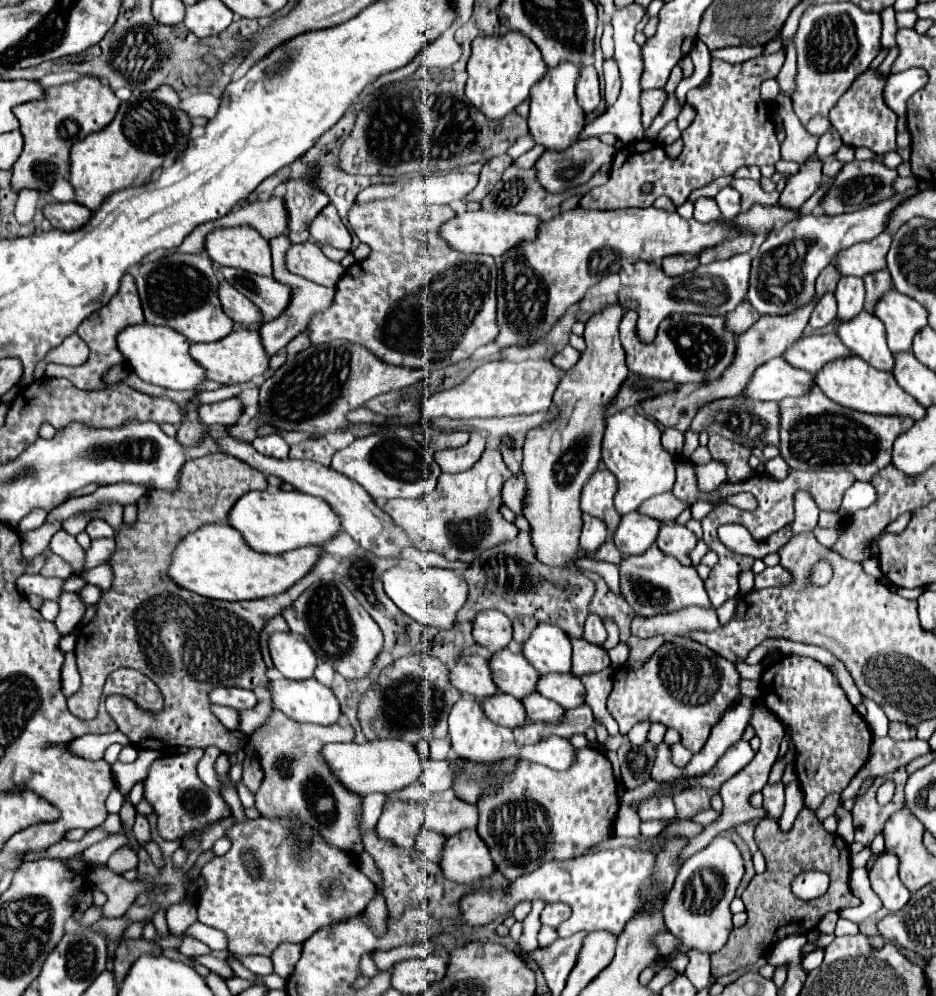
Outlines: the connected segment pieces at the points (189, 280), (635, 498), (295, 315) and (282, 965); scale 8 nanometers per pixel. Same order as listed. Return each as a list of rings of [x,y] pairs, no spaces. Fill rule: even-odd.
[[[174,252],[160,258],[160,262],[142,262],[136,270],[136,284],[146,322],[170,326],[190,342],[214,342],[232,332],[234,322],[222,312],[218,300],[220,282],[212,272],[212,262],[206,254]]]
[[[618,412],[614,416],[606,416],[602,462],[618,480],[618,492],[614,496],[618,514],[634,512],[650,496],[672,490],[676,480],[672,454],[668,454],[660,444],[660,428],[650,418],[640,414]]]
[[[286,234],[278,236],[278,240],[270,240],[270,248],[272,248],[272,260],[274,260],[274,278],[288,284],[294,292],[292,296],[292,302],[290,302],[290,308],[286,308],[286,312],[276,320],[276,322],[270,322],[270,324],[264,324],[260,328],[260,338],[262,338],[262,346],[266,350],[268,356],[274,356],[278,350],[282,350],[294,336],[298,336],[304,328],[306,328],[306,322],[310,322],[310,314],[314,312],[320,312],[322,308],[328,308],[332,298],[334,298],[334,288],[326,288],[326,286],[320,286],[316,282],[310,282],[302,276],[294,276],[290,272],[286,272],[284,268],[284,256],[286,256],[286,250],[290,248],[290,242],[286,240]]]
[[[280,944],[272,952],[274,972],[282,978],[290,978],[290,974],[294,972],[296,962],[300,960],[300,952],[302,952],[302,944]]]

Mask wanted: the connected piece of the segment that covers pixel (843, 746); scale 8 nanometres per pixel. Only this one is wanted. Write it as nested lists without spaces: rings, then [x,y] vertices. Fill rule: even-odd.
[[[784,656],[784,658],[768,664],[760,678],[760,690],[762,690],[760,696],[762,696],[764,704],[768,706],[768,710],[782,720],[784,728],[790,732],[790,738],[796,744],[796,760],[794,760],[796,776],[802,786],[802,792],[804,792],[806,808],[816,810],[828,794],[832,794],[832,792],[840,794],[850,784],[850,780],[856,776],[856,772],[866,764],[868,748],[870,748],[870,740],[872,740],[868,724],[852,708],[844,690],[840,688],[838,680],[834,678],[834,674],[824,664],[820,664],[818,660],[812,660],[812,658]]]

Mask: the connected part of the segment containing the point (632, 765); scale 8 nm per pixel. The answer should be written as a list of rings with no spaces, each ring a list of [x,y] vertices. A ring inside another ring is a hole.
[[[654,722],[648,732],[648,738],[642,746],[624,744],[618,748],[622,782],[628,790],[638,788],[640,784],[648,782],[648,774],[650,774],[654,758],[656,758],[656,746],[664,740],[664,734],[666,734],[666,726]]]

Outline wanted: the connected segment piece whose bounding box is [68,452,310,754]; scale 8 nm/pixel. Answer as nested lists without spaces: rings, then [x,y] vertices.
[[[216,452],[188,460],[180,470],[176,492],[148,492],[138,500],[136,522],[132,526],[122,524],[122,528],[114,536],[116,552],[108,560],[114,574],[112,588],[102,590],[94,618],[78,632],[74,652],[78,672],[82,676],[82,686],[74,696],[68,698],[68,710],[74,716],[82,720],[92,720],[96,716],[98,702],[102,696],[102,682],[106,682],[108,674],[112,674],[118,668],[134,668],[140,670],[144,676],[148,676],[152,682],[156,682],[156,686],[162,690],[164,710],[158,712],[158,716],[150,716],[148,712],[138,712],[138,708],[134,708],[134,704],[130,704],[130,700],[126,700],[124,696],[108,698],[110,716],[114,716],[120,732],[124,732],[132,744],[140,746],[142,750],[162,750],[176,746],[188,746],[188,748],[218,746],[226,754],[234,754],[244,748],[246,736],[242,732],[230,732],[218,722],[218,718],[210,712],[208,694],[218,686],[240,686],[250,690],[260,684],[268,686],[266,664],[258,648],[260,630],[264,628],[268,618],[288,608],[310,586],[310,574],[300,582],[296,582],[294,588],[288,588],[278,596],[268,596],[250,602],[220,602],[194,596],[192,592],[182,592],[182,588],[166,580],[166,568],[170,566],[170,552],[178,546],[178,540],[198,530],[200,526],[226,522],[234,502],[254,488],[268,488],[266,476],[262,472],[256,472],[246,462],[234,456]]]

